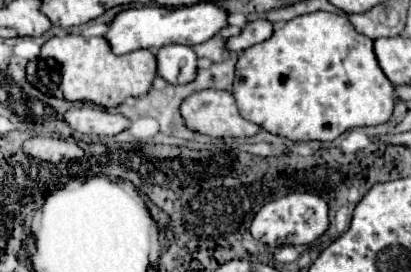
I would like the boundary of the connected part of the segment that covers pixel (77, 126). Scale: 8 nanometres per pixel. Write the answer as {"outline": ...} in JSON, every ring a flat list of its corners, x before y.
{"outline":[[82,105,82,107,74,107,68,109,64,113,64,121,68,127,72,127,78,133,86,133,86,135,116,135,120,131,124,131,130,121,118,113,112,111,104,111,92,105]]}

